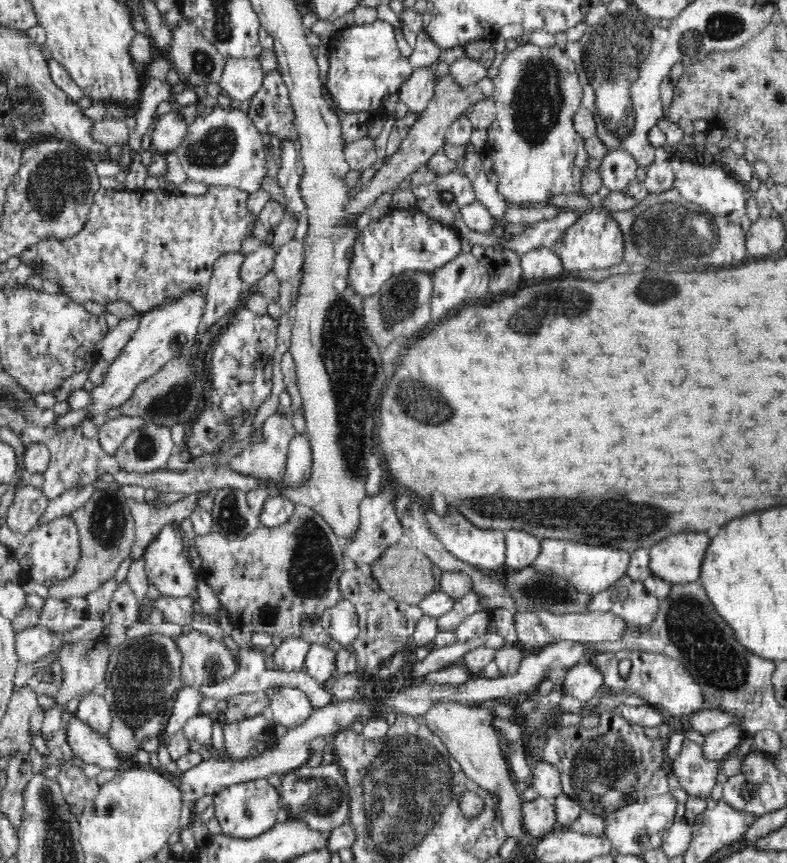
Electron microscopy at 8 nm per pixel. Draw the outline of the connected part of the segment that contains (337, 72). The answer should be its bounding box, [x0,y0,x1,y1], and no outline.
[325,20,414,115]

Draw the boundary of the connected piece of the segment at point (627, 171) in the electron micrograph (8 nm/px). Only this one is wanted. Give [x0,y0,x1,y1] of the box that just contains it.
[598,150,637,191]

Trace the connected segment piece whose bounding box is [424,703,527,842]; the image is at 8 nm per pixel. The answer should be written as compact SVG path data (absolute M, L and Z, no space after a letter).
M438 703L426 714L429 729L441 738L452 757L459 762L466 777L498 800L498 812L506 834L510 838L527 842L523 824L523 797L518 793L508 772L508 761L502 755L502 744L496 733L494 718L490 709L482 706L468 706L460 703Z

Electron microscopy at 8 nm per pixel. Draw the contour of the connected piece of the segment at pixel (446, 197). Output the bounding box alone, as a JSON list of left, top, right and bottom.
[424,166,476,212]

